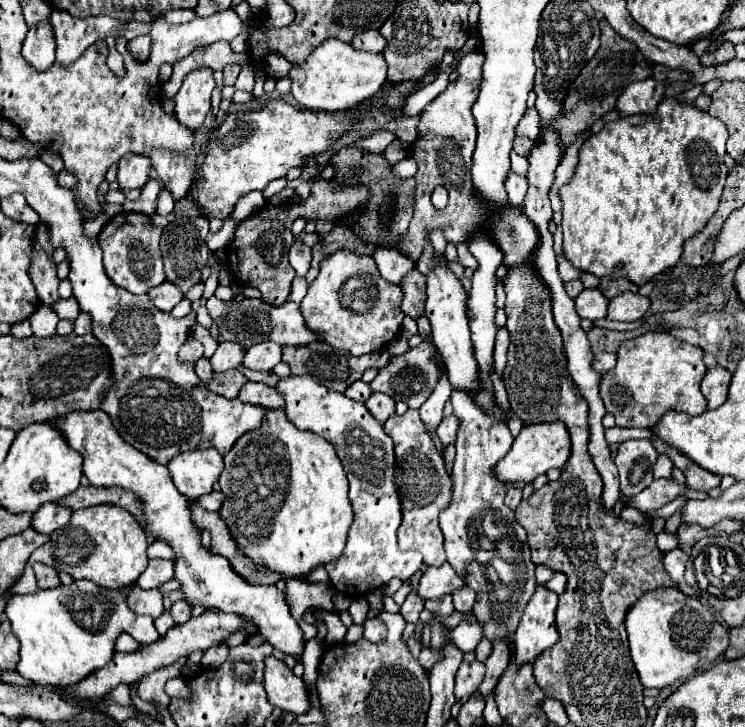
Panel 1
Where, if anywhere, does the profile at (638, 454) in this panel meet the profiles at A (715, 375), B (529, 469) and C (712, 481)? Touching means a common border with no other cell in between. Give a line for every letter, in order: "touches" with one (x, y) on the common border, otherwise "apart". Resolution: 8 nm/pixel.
A: apart
B: apart
C: touches (654, 447)

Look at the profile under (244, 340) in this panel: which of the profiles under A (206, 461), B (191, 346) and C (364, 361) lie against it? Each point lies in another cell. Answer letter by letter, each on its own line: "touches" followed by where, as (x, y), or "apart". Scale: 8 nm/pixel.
A: apart
B: apart
C: touches (301, 345)

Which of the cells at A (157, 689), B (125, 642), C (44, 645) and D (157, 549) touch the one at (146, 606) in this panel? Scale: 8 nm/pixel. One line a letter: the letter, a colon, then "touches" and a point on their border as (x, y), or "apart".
A: apart
B: apart
C: touches (135, 612)
D: apart

